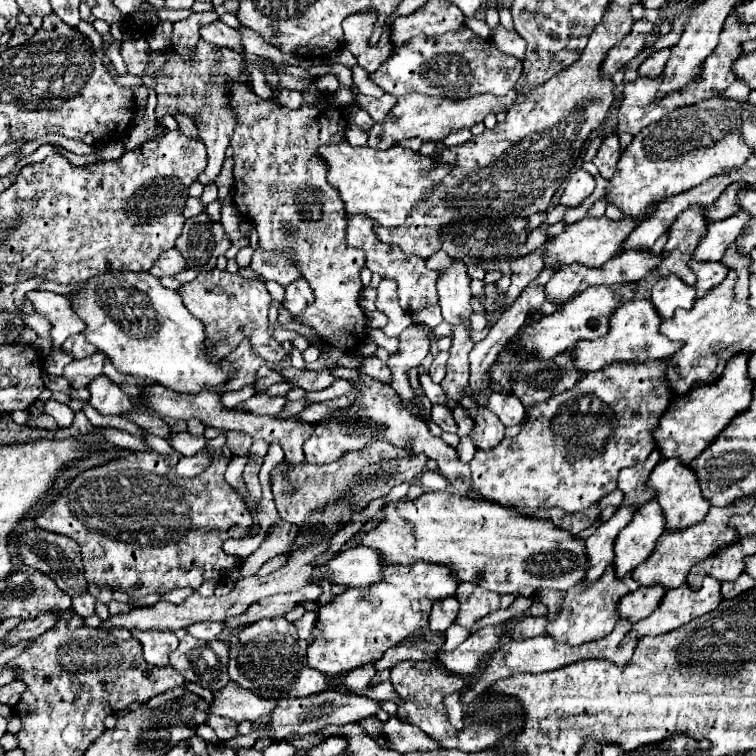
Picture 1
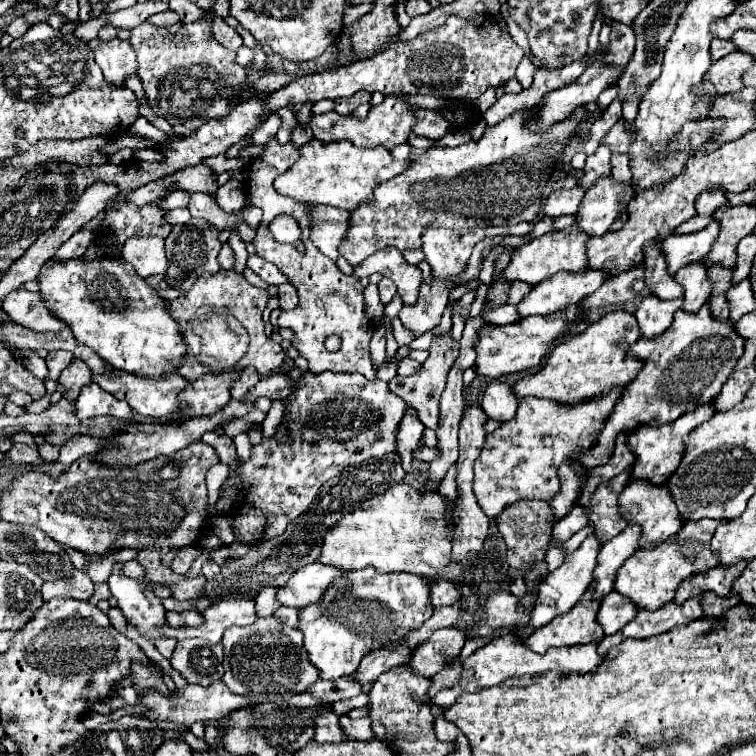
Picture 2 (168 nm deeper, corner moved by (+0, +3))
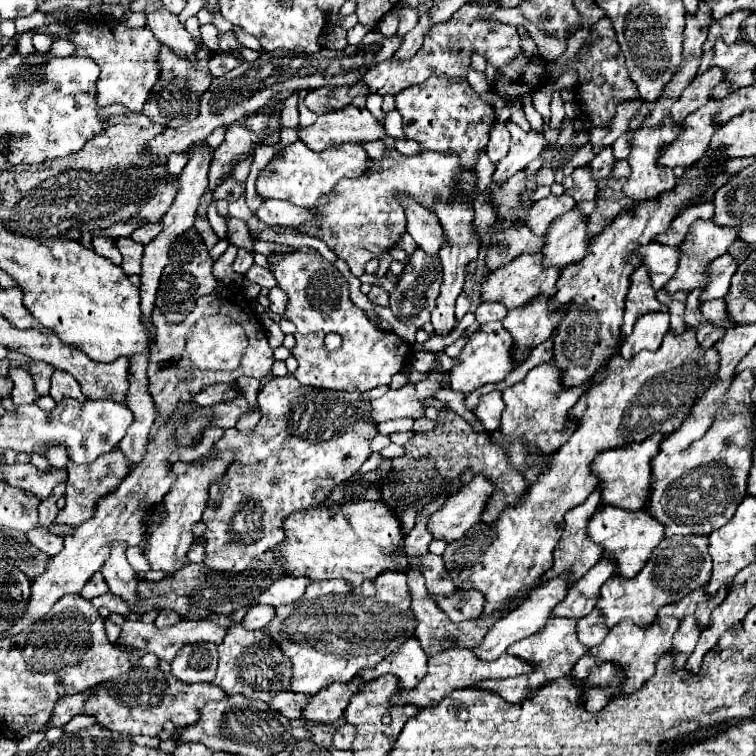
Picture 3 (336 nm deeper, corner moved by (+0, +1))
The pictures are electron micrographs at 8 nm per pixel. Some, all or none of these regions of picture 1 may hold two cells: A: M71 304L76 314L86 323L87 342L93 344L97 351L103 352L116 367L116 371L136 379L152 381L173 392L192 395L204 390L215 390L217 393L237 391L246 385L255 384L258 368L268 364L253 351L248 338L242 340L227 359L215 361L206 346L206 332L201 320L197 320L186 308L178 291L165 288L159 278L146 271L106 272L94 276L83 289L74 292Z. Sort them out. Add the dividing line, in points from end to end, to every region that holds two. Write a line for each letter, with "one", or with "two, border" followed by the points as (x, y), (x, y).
A: two, border (226, 359), (234, 365), (235, 371), (226, 383), (214, 389)

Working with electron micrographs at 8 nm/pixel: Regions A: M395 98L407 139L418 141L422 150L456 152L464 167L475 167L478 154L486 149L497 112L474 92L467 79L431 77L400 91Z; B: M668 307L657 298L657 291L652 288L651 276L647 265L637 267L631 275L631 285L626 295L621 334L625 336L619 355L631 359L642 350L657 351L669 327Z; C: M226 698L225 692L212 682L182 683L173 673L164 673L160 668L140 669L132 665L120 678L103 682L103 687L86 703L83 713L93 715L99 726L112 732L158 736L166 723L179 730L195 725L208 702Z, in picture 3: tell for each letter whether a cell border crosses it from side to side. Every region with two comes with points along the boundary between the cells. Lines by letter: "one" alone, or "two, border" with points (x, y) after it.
A: one
B: two, border (666, 312), (661, 310), (645, 312), (635, 321), (631, 332), (625, 336)
C: one

